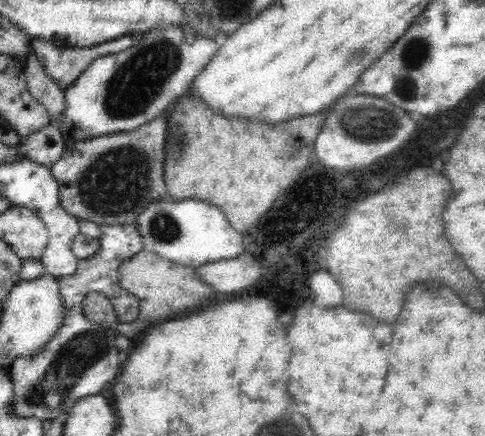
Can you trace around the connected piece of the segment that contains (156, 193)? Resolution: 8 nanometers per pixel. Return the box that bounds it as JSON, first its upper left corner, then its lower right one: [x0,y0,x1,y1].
[50,110,168,225]

